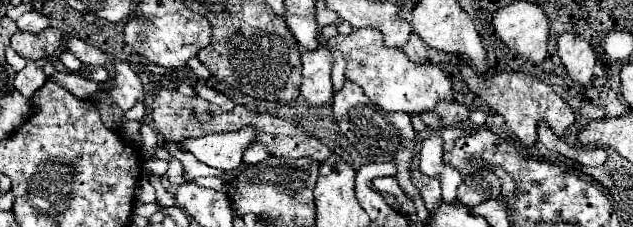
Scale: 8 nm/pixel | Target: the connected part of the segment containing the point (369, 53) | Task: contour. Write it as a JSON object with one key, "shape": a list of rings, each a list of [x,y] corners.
{"shape":[[[359,28],[349,36],[335,36],[329,40],[329,46],[335,46],[347,58],[345,78],[363,88],[365,96],[387,112],[415,112],[431,110],[439,100],[453,100],[451,82],[445,72],[433,64],[415,64],[403,50],[387,48],[383,44],[383,34],[377,28]]]}

